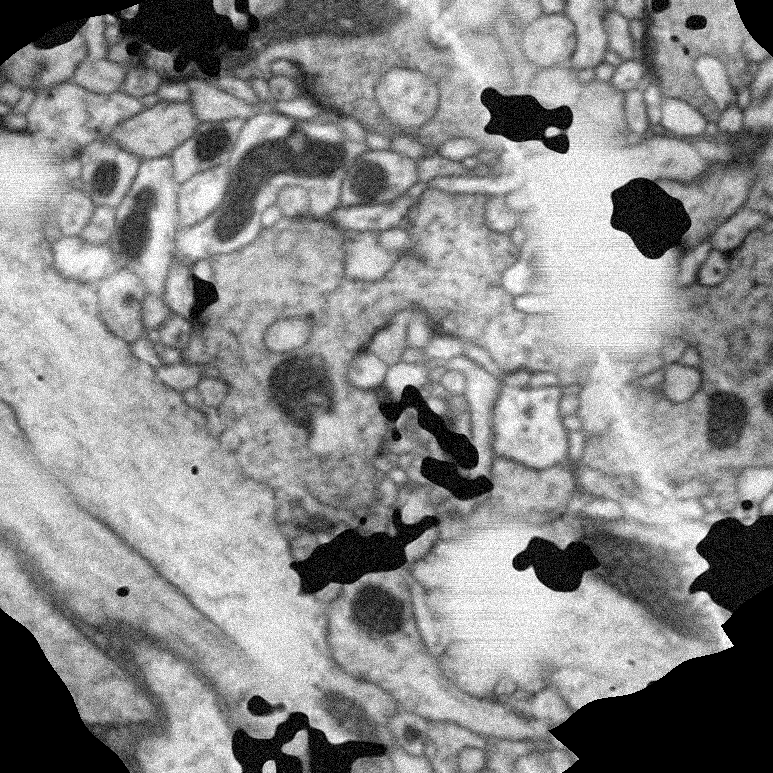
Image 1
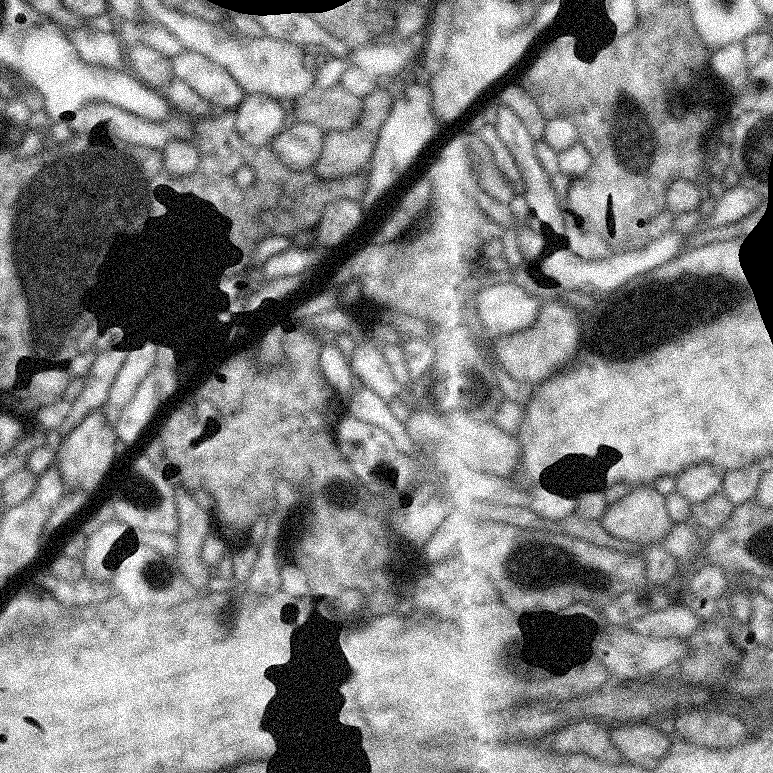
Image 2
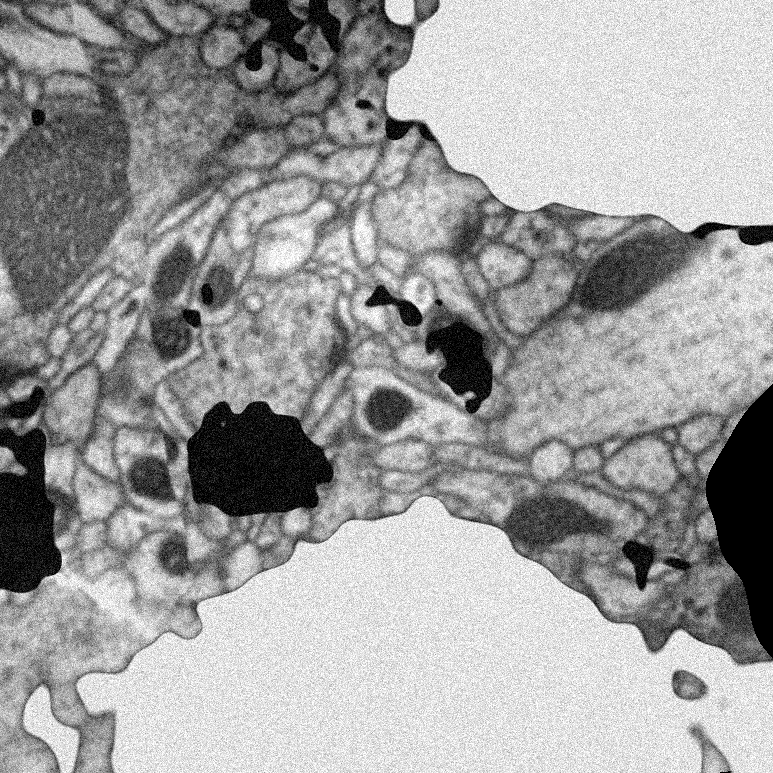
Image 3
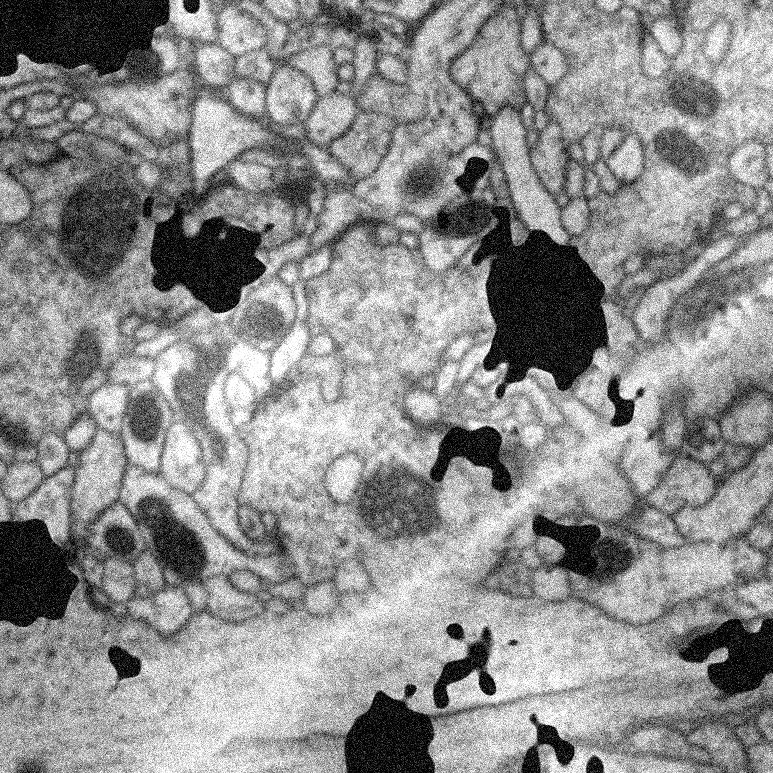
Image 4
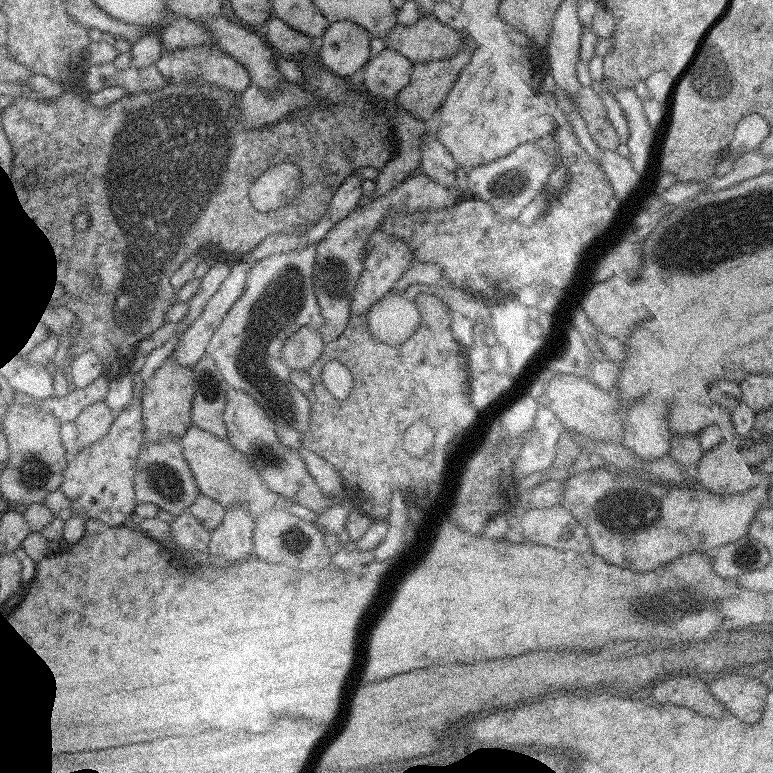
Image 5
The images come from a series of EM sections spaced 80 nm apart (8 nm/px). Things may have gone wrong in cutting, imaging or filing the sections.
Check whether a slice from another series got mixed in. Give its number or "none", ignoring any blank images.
none

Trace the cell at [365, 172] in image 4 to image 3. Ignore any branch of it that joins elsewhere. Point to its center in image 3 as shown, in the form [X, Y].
[299, 67]

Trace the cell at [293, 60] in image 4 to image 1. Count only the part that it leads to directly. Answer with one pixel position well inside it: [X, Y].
[584, 8]

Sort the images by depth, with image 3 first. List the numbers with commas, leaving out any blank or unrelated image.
3, 2, 5, 1, 4

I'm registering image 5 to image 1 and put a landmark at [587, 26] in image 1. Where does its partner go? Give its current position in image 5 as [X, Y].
[352, 8]

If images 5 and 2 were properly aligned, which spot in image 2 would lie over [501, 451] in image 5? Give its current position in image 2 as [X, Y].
[422, 526]

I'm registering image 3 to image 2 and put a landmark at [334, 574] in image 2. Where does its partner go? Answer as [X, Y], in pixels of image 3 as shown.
[343, 515]

